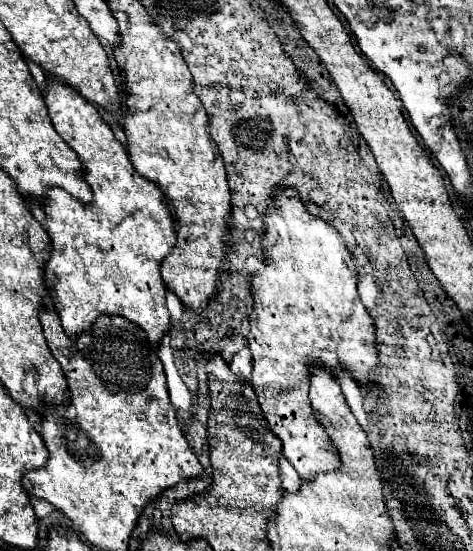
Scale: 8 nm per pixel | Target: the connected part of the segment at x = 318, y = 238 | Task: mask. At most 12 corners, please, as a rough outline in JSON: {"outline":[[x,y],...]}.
{"outline":[[271,193],[249,279],[257,401],[301,479],[337,469],[309,365],[367,383],[345,239]]}

